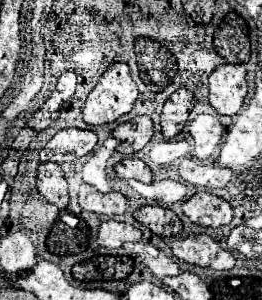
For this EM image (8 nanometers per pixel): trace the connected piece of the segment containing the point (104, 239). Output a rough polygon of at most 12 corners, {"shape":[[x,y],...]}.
{"shape":[[104,220],[98,244],[120,248],[124,242],[138,242],[140,230],[126,222]]}

